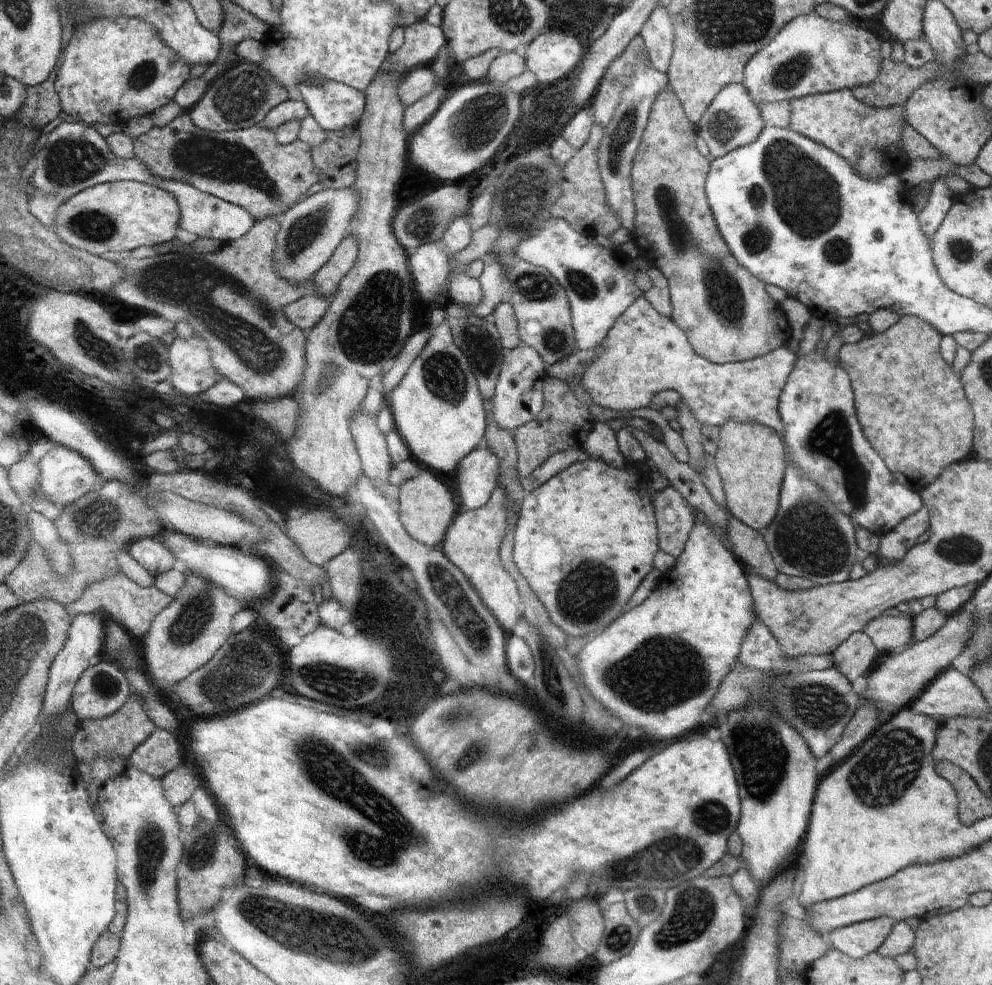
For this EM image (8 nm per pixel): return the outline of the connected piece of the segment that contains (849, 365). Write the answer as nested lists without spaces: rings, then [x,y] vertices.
[[[912,316],[900,317],[897,324],[894,324],[888,331],[882,333],[872,333],[865,336],[863,339],[856,343],[843,344],[838,352],[839,366],[845,371],[845,374],[851,381],[851,388],[853,391],[855,410],[857,418],[863,429],[864,435],[868,438],[870,445],[878,452],[878,455],[884,460],[884,463],[888,466],[888,469],[894,472],[901,472],[908,479],[908,487],[910,489],[920,492],[930,484],[933,484],[941,475],[945,469],[948,469],[952,464],[961,462],[966,458],[969,458],[973,453],[973,438],[975,425],[974,414],[970,410],[970,404],[966,400],[966,394],[964,394],[963,385],[960,381],[958,373],[954,371],[952,366],[948,365],[941,356],[939,348],[941,342],[941,335],[936,333],[934,328],[931,328],[928,324],[922,323],[919,319]]]

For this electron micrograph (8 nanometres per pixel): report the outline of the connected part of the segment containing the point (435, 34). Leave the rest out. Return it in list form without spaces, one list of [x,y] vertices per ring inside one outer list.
[[[425,19],[408,25],[404,33],[403,46],[389,54],[378,73],[396,71],[404,74],[413,68],[428,66],[438,55],[440,48],[447,46],[442,30],[430,26]]]

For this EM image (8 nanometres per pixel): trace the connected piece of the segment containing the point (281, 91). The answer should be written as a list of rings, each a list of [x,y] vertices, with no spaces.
[[[243,62],[233,64],[218,73],[208,84],[202,99],[188,111],[188,114],[192,123],[201,130],[214,133],[238,131],[260,124],[276,106],[288,100],[287,90],[274,83],[273,79],[258,64]]]

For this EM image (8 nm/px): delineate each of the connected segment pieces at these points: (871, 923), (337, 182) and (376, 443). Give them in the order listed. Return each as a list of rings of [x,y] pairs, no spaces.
[[[888,917],[866,920],[857,924],[837,927],[828,931],[828,942],[833,949],[853,960],[859,960],[884,944],[892,932],[895,921]]]
[[[347,127],[326,132],[324,143],[311,148],[316,167],[318,186],[325,189],[344,189],[355,184],[357,155],[361,144],[359,130]]]
[[[360,408],[351,421],[351,432],[361,459],[363,475],[386,487],[390,483],[392,463],[386,438],[379,432],[377,418]]]

